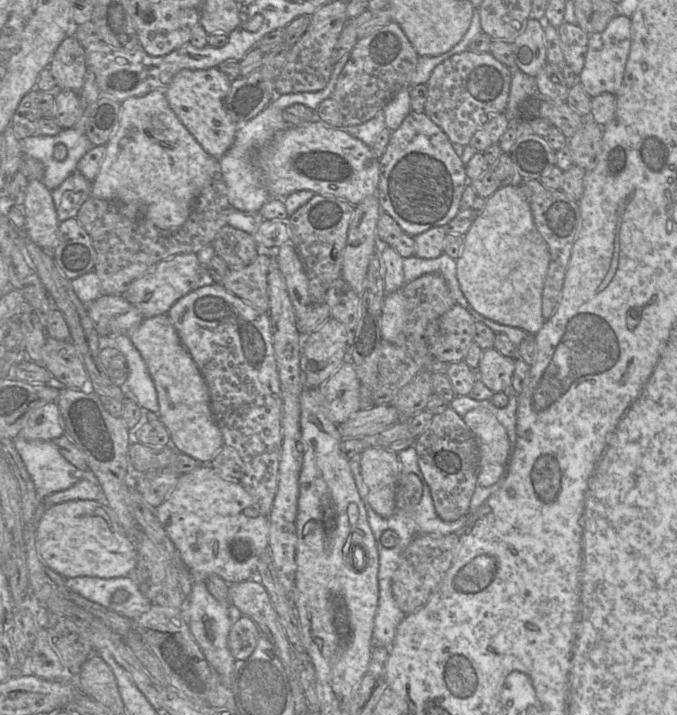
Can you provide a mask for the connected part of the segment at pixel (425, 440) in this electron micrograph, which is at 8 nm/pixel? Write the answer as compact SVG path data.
M450 405L447 406L444 411L432 416L425 430L416 438L414 447L418 466L429 486L438 516L445 522L465 516L477 486L480 448L463 417Z

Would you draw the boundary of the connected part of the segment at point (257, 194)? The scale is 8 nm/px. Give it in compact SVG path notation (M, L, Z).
M345 54L334 64L330 79L326 87L322 90L275 95L274 99L256 117L244 125L238 126L232 146L219 159L221 175L227 185L228 200L230 203L230 210L227 217L228 225L250 234L254 234L257 231L260 221L257 214L260 208L271 199L271 195L267 190L257 164L256 158L258 151L269 143L277 132L287 127L282 118L282 112L286 107L300 103L316 110L324 99L330 97L335 89L338 76L349 58L350 54Z

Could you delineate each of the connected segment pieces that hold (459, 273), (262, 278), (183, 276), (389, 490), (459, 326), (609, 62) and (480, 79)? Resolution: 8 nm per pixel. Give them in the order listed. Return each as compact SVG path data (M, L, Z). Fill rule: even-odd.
M518 181L498 188L486 199L484 209L476 215L464 235L462 250L456 259L456 276L463 295L473 309L485 318L519 328L528 334L536 334L545 321L542 315L542 294L548 266L548 246L535 226L524 184Z
M261 251L249 265L230 269L220 284L229 292L261 313L269 311L267 276L273 260L272 252Z
M196 253L177 254L158 262L147 273L135 279L123 293L123 297L134 305L144 318L167 314L181 297L206 283L206 271Z
M366 447L360 454L359 465L368 488L368 502L377 514L388 518L396 511L396 482L401 465L398 453Z
M459 304L430 322L425 339L432 356L446 363L463 361L470 344L474 342L475 322Z
M616 15L603 32L589 35L584 67L579 75L586 93L596 97L604 92L616 94L624 78L631 47L631 17Z
M470 50L455 54L437 65L428 82L425 114L447 135L451 143L469 145L473 134L493 116L505 113L512 70L490 52Z

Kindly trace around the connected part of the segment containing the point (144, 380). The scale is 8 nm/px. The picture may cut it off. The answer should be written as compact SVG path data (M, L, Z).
M127 334L116 336L116 349L126 358L128 378L121 387L127 390L126 397L133 399L141 408L146 408L160 416L157 391L148 367L140 352Z

